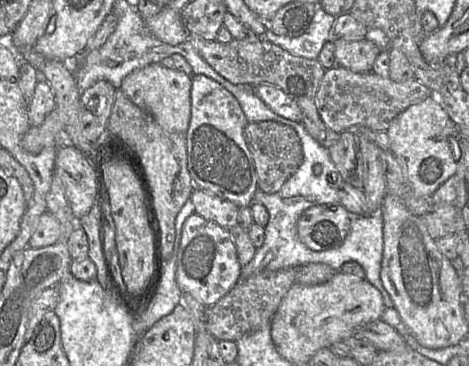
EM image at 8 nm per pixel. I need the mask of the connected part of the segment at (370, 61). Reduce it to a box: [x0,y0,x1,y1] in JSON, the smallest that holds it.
[334,38,380,73]

